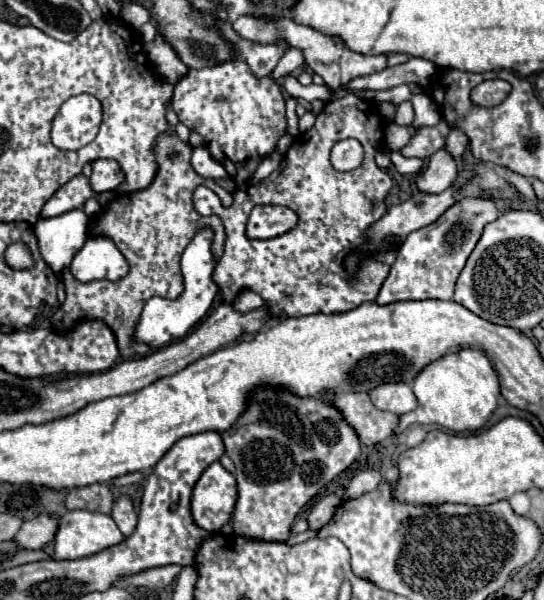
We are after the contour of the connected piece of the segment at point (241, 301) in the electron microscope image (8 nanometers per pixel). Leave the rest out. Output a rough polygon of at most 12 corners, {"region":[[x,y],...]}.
{"region":[[242,291],[232,307],[248,313],[264,307],[264,299],[252,291]]}

